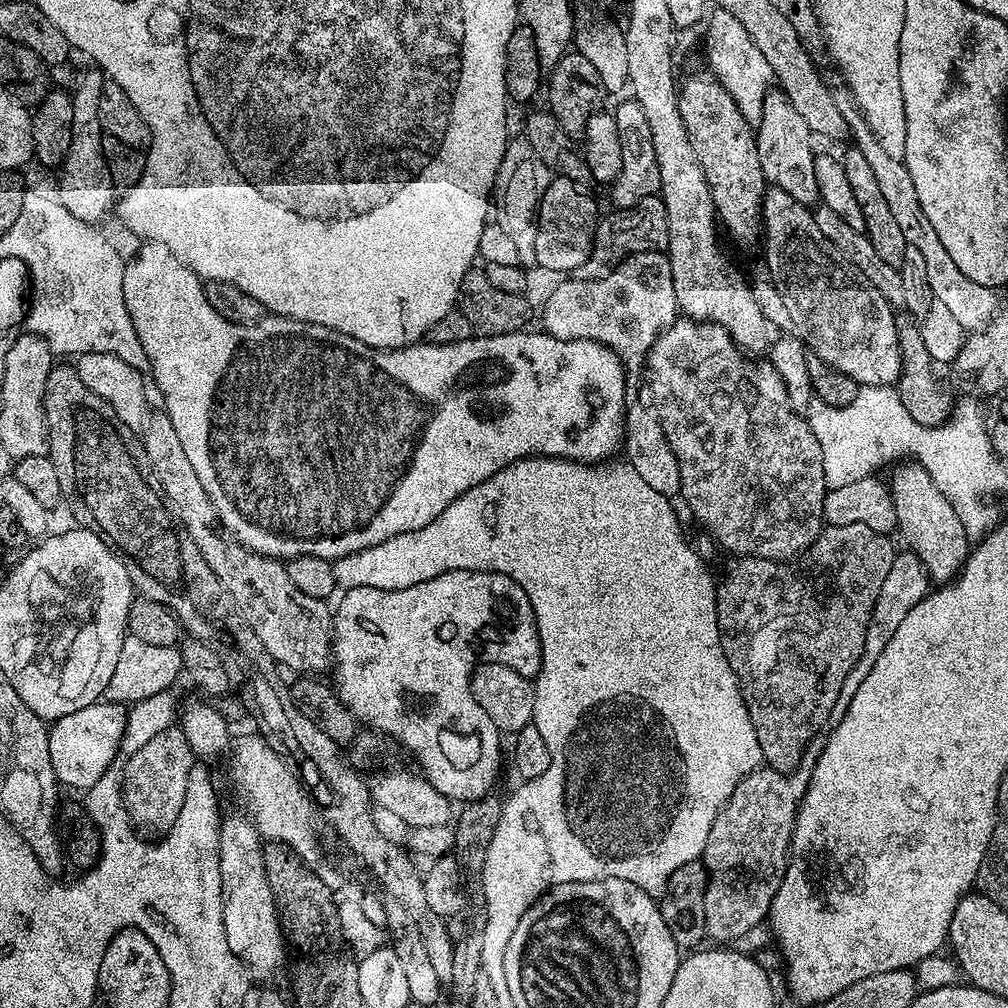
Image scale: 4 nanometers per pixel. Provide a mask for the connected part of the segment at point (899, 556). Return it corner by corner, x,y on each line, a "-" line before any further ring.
910,550
897,551
894,562
890,566
890,574
886,574
886,582
882,582
882,590
874,602
872,621
866,630
866,642
862,654
858,658
854,670
850,674
846,674
846,682
842,682
841,705
848,705
854,698
854,694
858,694
858,686
862,686
866,674
870,674
870,670
874,670
874,662
878,662
882,650
886,650
886,642
890,642
890,638
894,638
894,630
898,630
898,626
902,626
902,618
906,618
906,614
910,614
910,610
914,610
914,606
918,606
918,602
922,602
922,598
927,596
929,591
928,572
922,566
920,559

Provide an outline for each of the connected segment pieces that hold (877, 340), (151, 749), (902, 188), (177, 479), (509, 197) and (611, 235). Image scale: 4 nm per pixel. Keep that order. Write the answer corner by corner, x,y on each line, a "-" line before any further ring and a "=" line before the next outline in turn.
769,187
762,209
763,244
772,284
807,351
861,386
895,385
902,354
893,305
818,230
813,209
790,198
786,190
=
169,726
154,734
154,738
150,738
142,750
131,753
127,759
128,765
122,768
122,791
129,820
141,829
149,828
152,834
175,829
178,814
188,798
188,781
194,776
194,753
184,729
=
837,91
835,97
842,110
842,118
846,118
848,123
851,139
862,150
867,164
873,168
874,178
878,178
878,186
882,189
882,196
886,198
886,202
890,202
890,211
898,221
898,226
902,229
906,242
908,245
917,247
919,253
923,255
928,278
926,288
928,292
932,291
931,299
947,305
957,319
958,326
962,326
966,330
986,327
998,311
997,293
978,282
970,282
970,278
966,278
966,274
962,274
962,270
958,270
954,258
950,258
946,246
942,246
933,224
926,219
926,213
922,211
922,202
918,202
918,193
914,191
914,182
910,179
910,170
906,170
903,160
890,158
890,154
886,154
886,150
882,147
882,142
878,142
874,130
870,130
868,119
857,108
855,100
850,98
847,91
=
153,411
142,425
142,443
144,453
158,478
161,490
164,491
164,498
168,501
177,521
184,525
194,542
198,546
200,553
217,578
226,586
230,598
238,606
238,610
243,614
244,621
258,634
258,642
266,646
266,650
272,655
277,665
285,669
293,668
296,674
324,674
333,667
332,659
332,617
334,615
331,607
325,601
312,598
309,594
304,594
298,590
297,586
290,580
285,565
279,560
274,560
270,556
263,556
257,552
252,552
246,546
242,546
237,540
233,540
231,535
221,534
218,531
218,521
216,511
206,494
206,486
198,479
198,474
194,471
194,466
190,458
186,458
186,449
182,446
182,441
178,439
178,430
174,430
174,422
170,422
167,411
=
523,138
509,139
508,149
504,151
504,157
496,175
494,200
495,203
496,200
500,203
498,223
505,227
507,233
514,238
521,261
530,260
532,262
536,260
536,247
534,246
536,226
534,221
540,207
540,199
546,194
546,186
550,186
553,178
553,172
548,169
546,162
542,162
542,158
538,158
534,154
528,140
=
647,196
630,208
615,209
612,212
606,217
603,215
597,223
591,256
580,269
585,279
604,277
608,271
634,253
663,251
668,247
667,212
662,196

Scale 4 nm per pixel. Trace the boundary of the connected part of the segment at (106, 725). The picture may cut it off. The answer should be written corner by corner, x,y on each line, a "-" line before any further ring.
97,702
66,718
58,718
48,730
50,760
61,785
87,790
117,763
116,751
121,751
124,742
124,728
129,713
123,703

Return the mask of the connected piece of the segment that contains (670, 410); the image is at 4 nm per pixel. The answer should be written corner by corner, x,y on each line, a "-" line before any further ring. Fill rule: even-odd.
677,318
666,331
661,332
654,342
654,346
648,351
646,388
647,391
648,388
652,391
653,401
651,400
651,403
660,417
660,425
666,434
666,442
670,442
670,448
674,450
680,463
679,495
684,496
689,510
696,515
697,522
713,536
711,539
717,545
720,543
722,547
729,548
736,556
757,556
767,560
788,562
806,551
819,538
825,527
824,493
826,485
822,470
822,446
818,446
818,438
814,438
807,419
801,413
799,416
792,409
793,397
790,395
788,387
782,382
775,363
756,365
751,364
747,359
751,360
736,347
731,334
721,324

